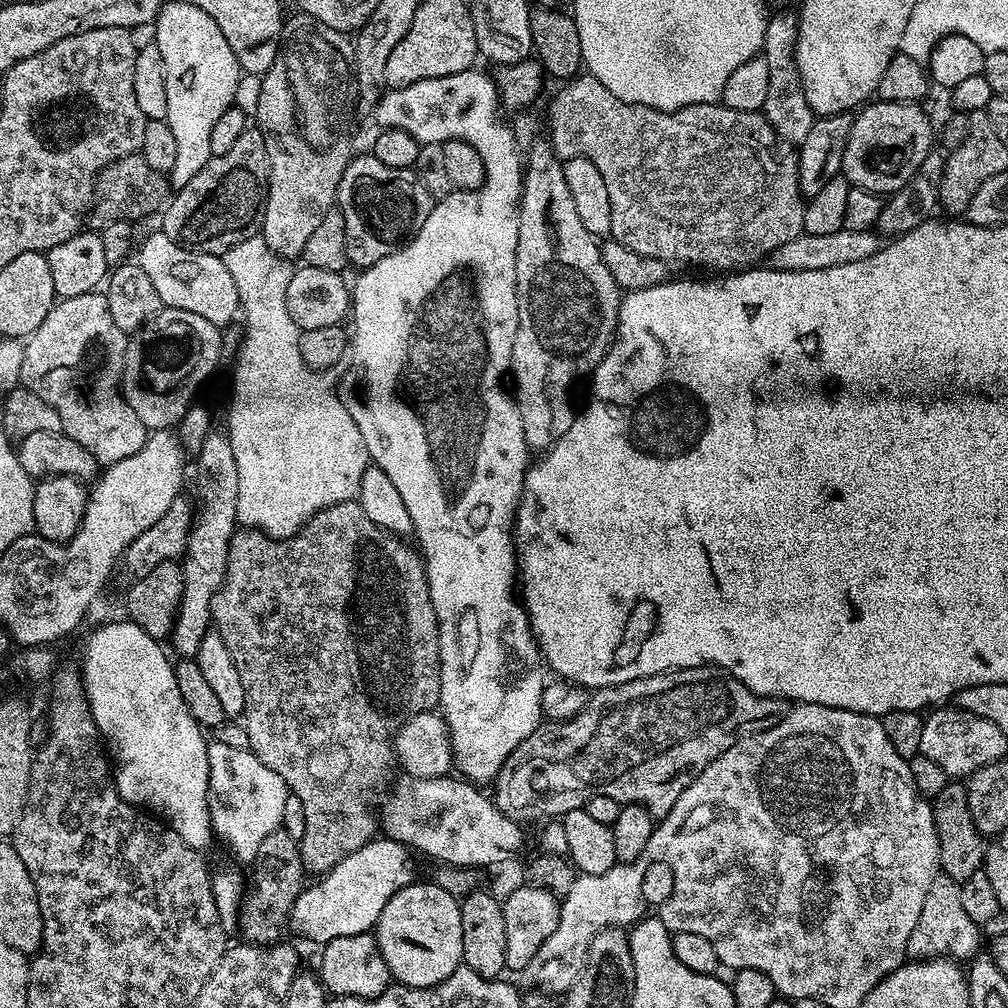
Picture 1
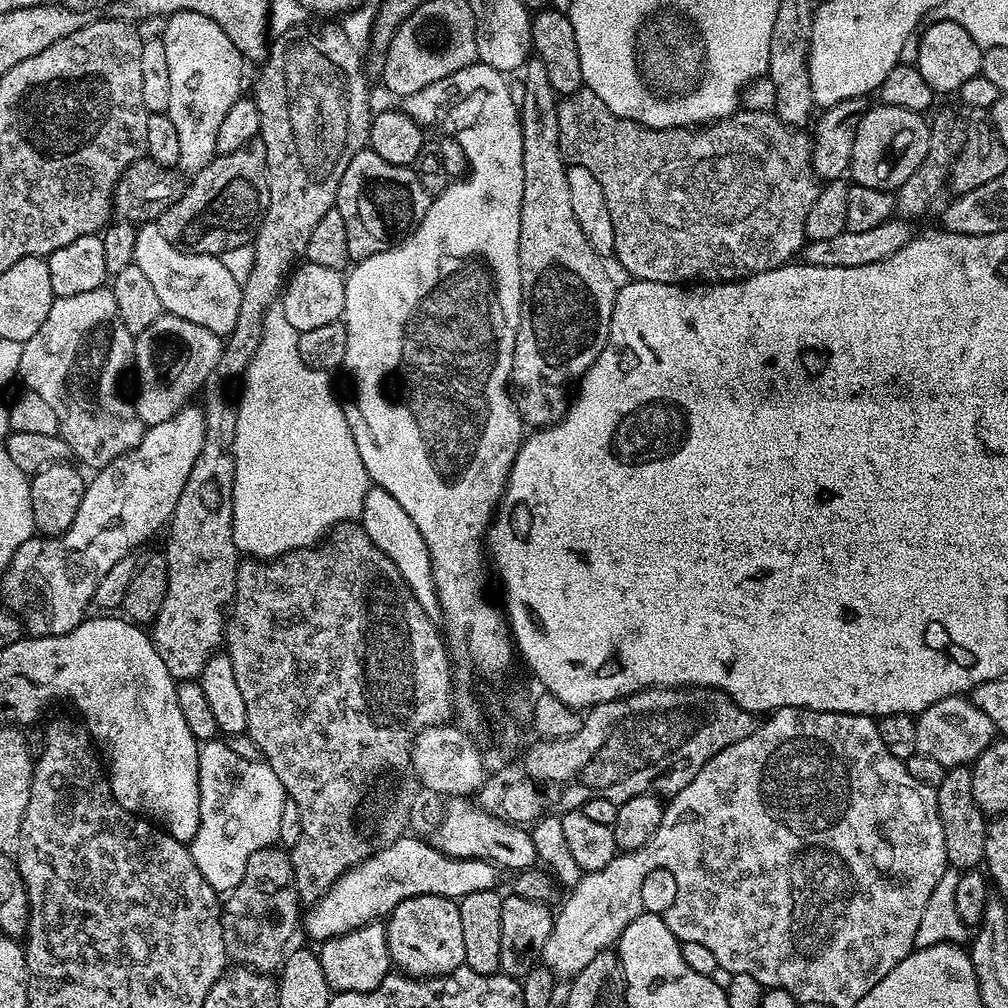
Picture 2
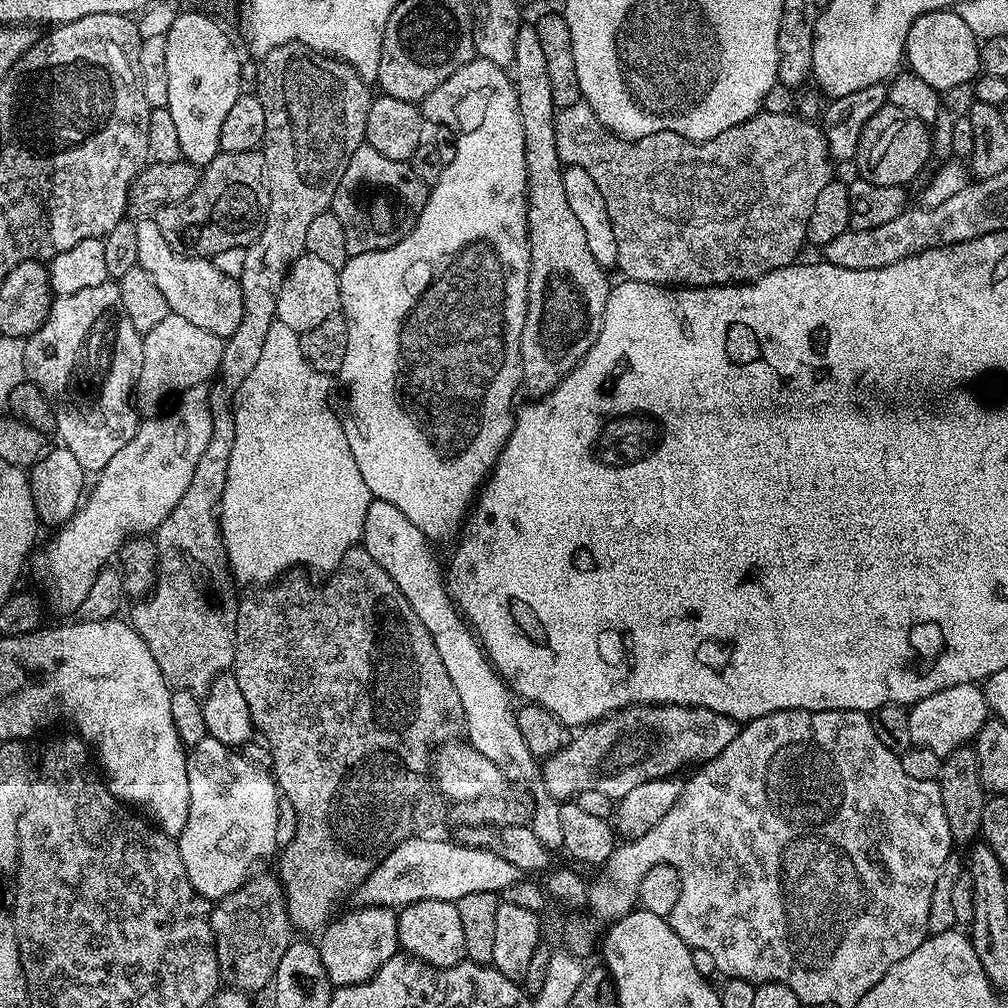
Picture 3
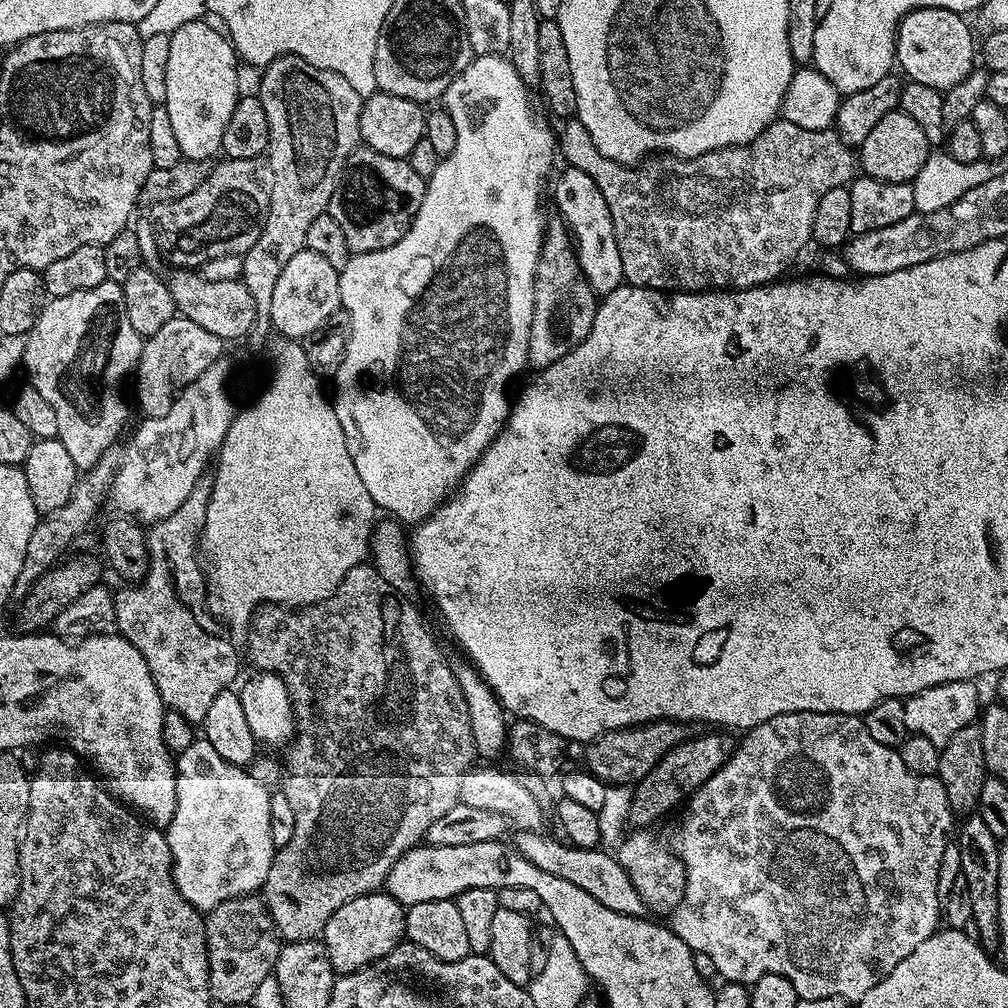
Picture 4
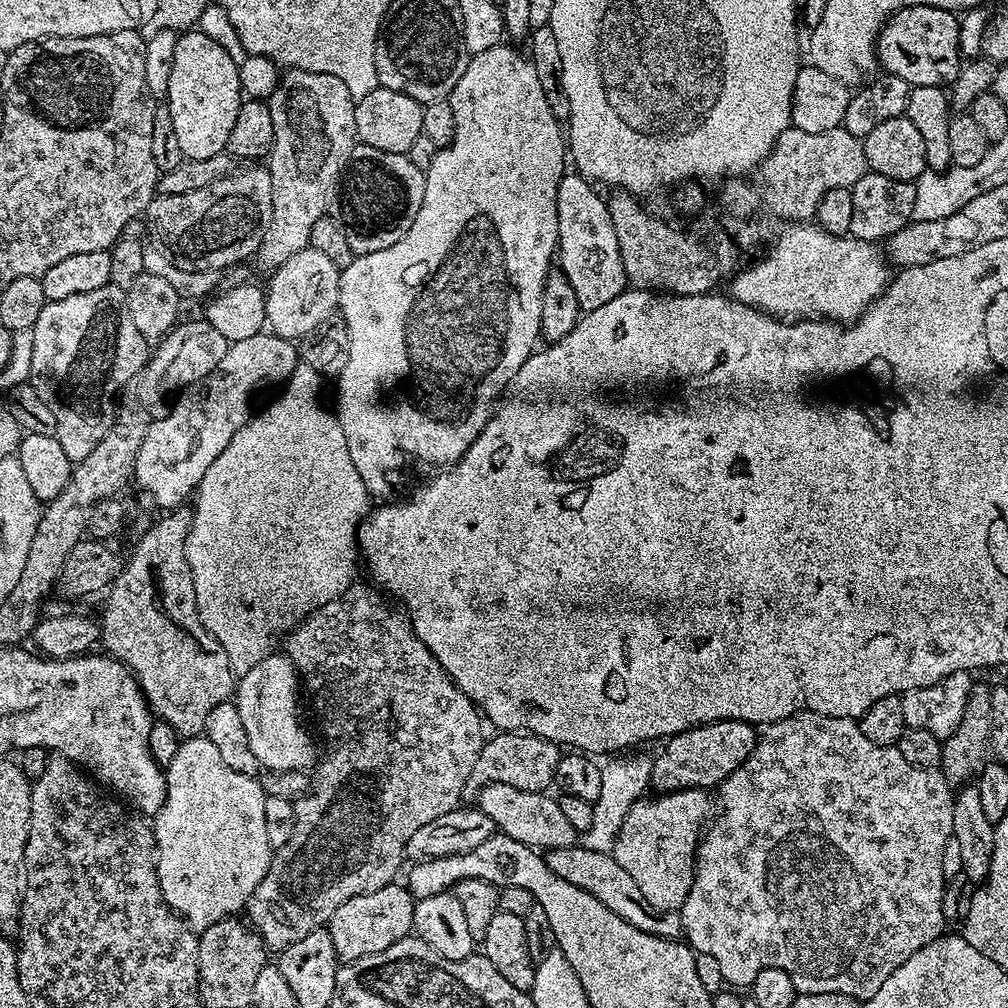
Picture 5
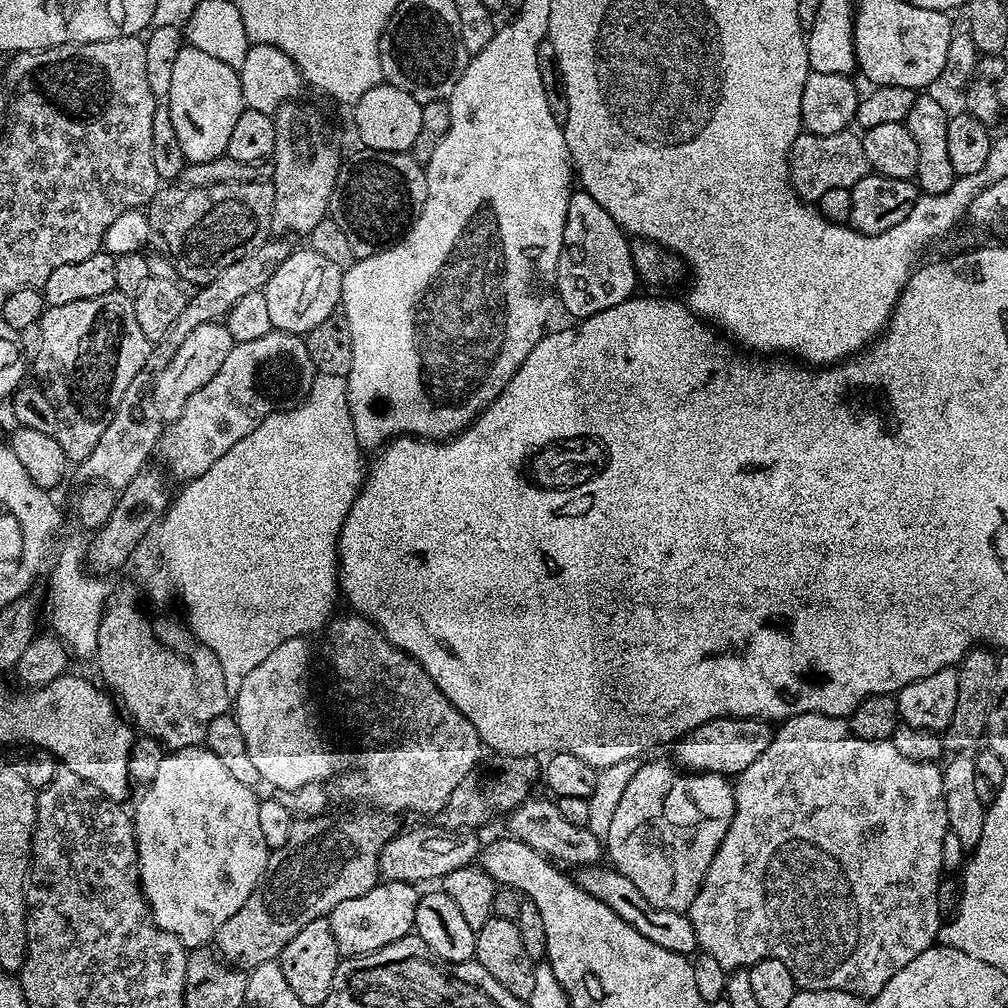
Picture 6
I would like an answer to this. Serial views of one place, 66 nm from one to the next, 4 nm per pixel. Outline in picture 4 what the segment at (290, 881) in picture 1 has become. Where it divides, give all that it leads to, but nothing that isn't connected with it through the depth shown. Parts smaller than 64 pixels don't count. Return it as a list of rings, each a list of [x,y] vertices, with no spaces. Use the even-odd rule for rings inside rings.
[[[259,895],[239,896],[222,902],[205,917],[207,934],[208,989],[215,1003],[251,1003],[266,977],[273,975],[282,947],[268,907]]]

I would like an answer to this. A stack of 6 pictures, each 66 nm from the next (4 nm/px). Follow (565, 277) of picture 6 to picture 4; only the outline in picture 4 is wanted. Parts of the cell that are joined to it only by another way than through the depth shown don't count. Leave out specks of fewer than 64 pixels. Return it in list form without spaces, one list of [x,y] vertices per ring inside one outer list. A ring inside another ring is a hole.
[[[565,167],[565,172],[556,180],[556,208],[559,219],[568,225],[572,234],[572,242],[576,245],[576,257],[584,271],[586,282],[597,294],[607,294],[625,283],[622,270],[622,254],[618,254],[618,238],[614,238],[614,222],[610,218],[610,206],[606,206],[606,198],[602,198],[602,190],[598,190],[598,182],[586,174],[586,170]]]

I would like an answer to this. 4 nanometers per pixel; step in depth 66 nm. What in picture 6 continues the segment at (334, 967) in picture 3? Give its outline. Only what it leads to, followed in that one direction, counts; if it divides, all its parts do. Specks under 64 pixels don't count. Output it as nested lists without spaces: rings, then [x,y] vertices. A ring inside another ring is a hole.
[[[385,879],[366,890],[366,894],[358,894],[358,898],[338,902],[326,918],[330,922],[330,930],[334,930],[334,942],[341,957],[370,954],[409,935],[416,926],[416,911],[421,898],[421,893],[416,890],[415,883]]]

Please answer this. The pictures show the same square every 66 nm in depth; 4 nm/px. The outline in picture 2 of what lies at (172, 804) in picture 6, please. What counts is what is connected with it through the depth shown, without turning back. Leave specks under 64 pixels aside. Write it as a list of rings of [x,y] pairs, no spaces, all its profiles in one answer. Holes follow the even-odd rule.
[[[223,739],[206,740],[200,744],[198,754],[198,794],[200,795],[200,821],[194,834],[190,851],[194,858],[194,866],[206,878],[217,894],[227,894],[242,882],[242,874],[246,870],[246,862],[250,854],[263,848],[273,847],[280,839],[282,826],[282,810],[285,794],[282,782],[278,782],[278,774],[270,770],[270,766],[260,761],[246,761],[230,750]]]

